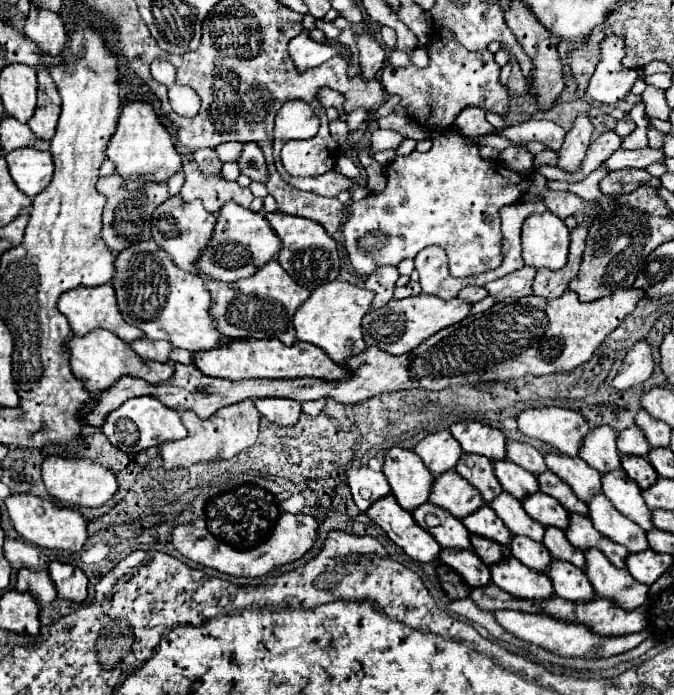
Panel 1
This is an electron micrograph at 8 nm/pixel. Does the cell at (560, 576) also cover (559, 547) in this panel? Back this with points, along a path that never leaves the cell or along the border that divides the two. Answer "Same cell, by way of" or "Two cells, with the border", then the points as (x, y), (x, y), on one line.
Two cells, with the border (552, 558), (561, 561), (569, 561), (569, 563), (573, 563), (573, 565), (576, 565), (578, 568), (584, 570)

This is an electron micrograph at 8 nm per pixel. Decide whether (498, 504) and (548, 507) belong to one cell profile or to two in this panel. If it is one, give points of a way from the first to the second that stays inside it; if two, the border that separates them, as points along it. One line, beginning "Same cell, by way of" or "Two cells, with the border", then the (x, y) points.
Two cells, with the border (521, 500), (522, 508), (525, 509), (527, 515), (529, 515), (529, 517), (532, 517), (535, 521), (541, 523), (541, 525), (545, 526)

